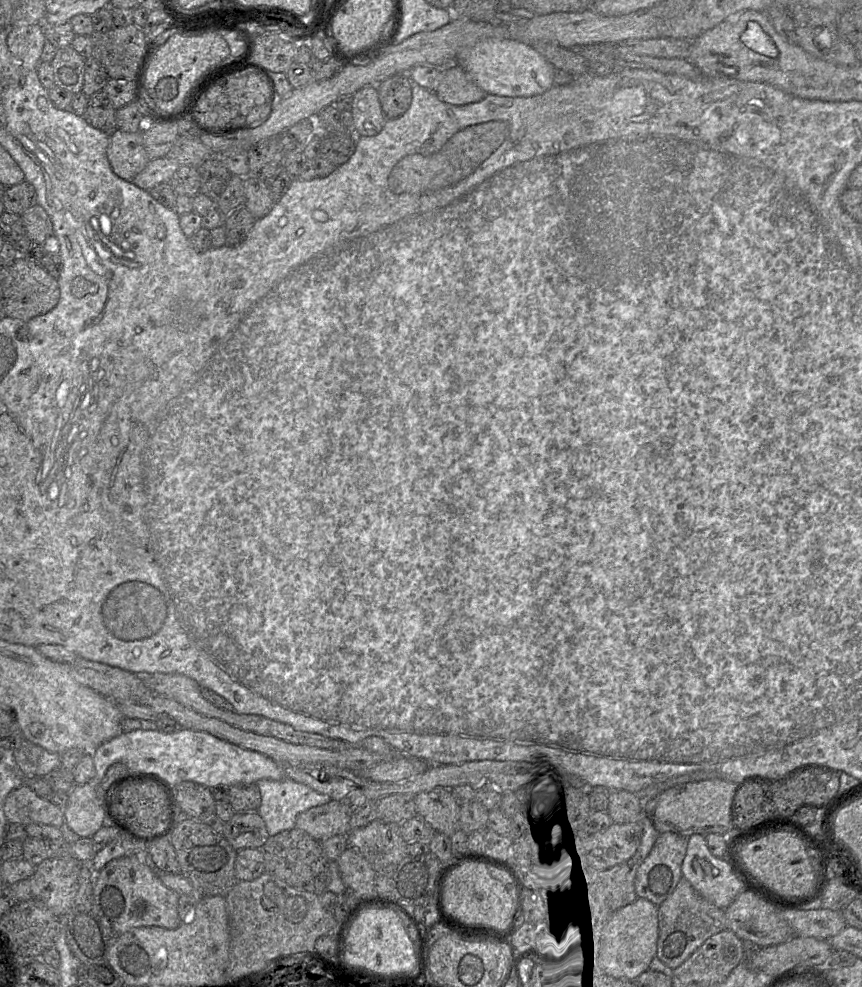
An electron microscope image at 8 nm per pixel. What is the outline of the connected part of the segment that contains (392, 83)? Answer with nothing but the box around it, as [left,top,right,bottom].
[376,74,412,119]

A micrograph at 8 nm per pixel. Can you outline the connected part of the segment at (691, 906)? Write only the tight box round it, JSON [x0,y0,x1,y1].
[656,877,728,971]

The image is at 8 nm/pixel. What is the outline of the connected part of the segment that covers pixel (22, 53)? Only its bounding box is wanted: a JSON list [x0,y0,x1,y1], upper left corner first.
[7,24,46,71]

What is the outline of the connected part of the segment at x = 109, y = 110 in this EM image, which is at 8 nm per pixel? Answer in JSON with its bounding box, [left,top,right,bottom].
[82,90,117,135]

